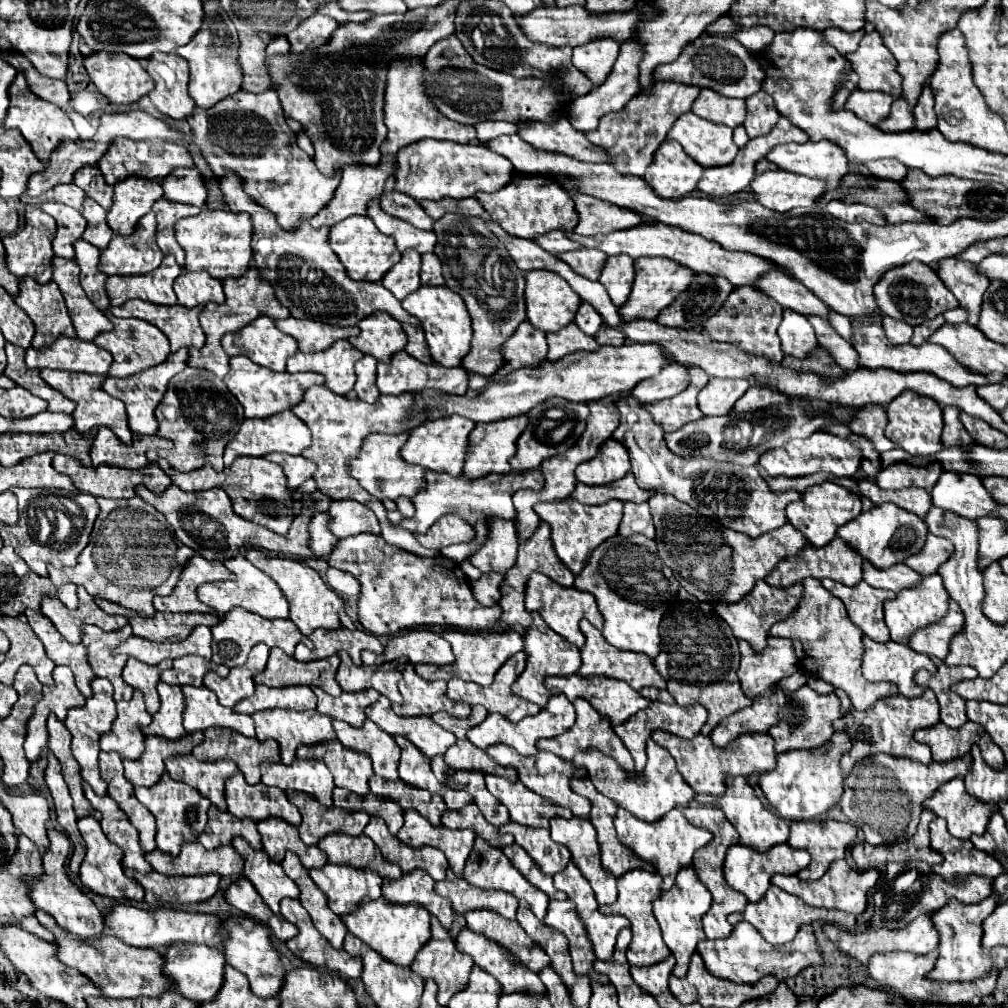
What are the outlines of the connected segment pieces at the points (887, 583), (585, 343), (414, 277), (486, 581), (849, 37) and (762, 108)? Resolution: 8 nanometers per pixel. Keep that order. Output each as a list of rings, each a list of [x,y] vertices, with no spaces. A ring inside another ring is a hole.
[[[866,561],[862,567],[864,581],[876,589],[890,589],[894,593],[900,593],[902,589],[912,589],[922,581],[922,575],[908,567],[906,563],[896,563],[894,567],[890,567],[890,571],[878,571],[876,567],[870,567],[870,563]]]
[[[576,323],[566,325],[562,331],[556,333],[546,333],[548,337],[548,359],[562,359],[568,353],[574,351],[596,351],[600,345],[594,337],[586,335],[584,331],[580,331],[580,327]]]
[[[406,249],[402,259],[384,275],[382,285],[394,293],[396,299],[404,299],[408,293],[420,287],[420,255],[414,249]]]
[[[490,571],[490,573],[482,575],[478,581],[472,581],[472,593],[478,599],[478,603],[488,605],[488,607],[498,603],[498,595],[500,595],[498,587],[500,587],[502,579],[504,579],[504,575]]]
[[[830,29],[830,31],[824,33],[824,37],[842,55],[848,55],[848,53],[852,53],[852,51],[858,49],[858,45],[860,45],[860,41],[864,37],[864,29],[860,29],[856,33],[844,33],[844,31],[838,31],[838,29]]]
[[[758,91],[758,95],[752,95],[746,99],[746,119],[744,119],[744,129],[748,137],[760,137],[770,133],[770,129],[778,121],[778,111],[774,107],[774,101],[768,99],[764,91]]]

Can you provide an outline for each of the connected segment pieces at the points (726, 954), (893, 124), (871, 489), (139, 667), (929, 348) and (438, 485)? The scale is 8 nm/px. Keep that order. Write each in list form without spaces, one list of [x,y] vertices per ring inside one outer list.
[[[740,921],[734,925],[732,933],[724,939],[704,939],[698,943],[698,955],[704,959],[706,969],[720,977],[720,979],[730,979],[736,983],[756,983],[764,975],[776,975],[778,981],[784,981],[788,977],[794,977],[808,965],[818,965],[822,963],[822,953],[816,945],[814,931],[810,925],[802,925],[794,937],[794,941],[774,947],[770,945],[762,933],[758,933],[750,923]]]
[[[896,99],[894,107],[890,111],[890,119],[886,119],[886,123],[878,125],[882,131],[890,131],[890,133],[900,133],[900,131],[912,131],[916,127],[912,109],[908,105],[906,99]]]
[[[862,479],[858,483],[858,487],[862,487],[862,495],[866,495],[870,501],[874,501],[874,505],[894,503],[900,509],[918,515],[920,519],[926,519],[928,509],[932,507],[932,499],[930,499],[928,491],[918,491],[914,487],[910,487],[906,491],[878,491],[878,487],[874,487],[874,483],[870,483],[870,479]]]
[[[130,657],[126,667],[124,667],[122,679],[128,685],[132,685],[134,689],[142,691],[150,715],[154,715],[160,709],[160,699],[156,693],[156,685],[160,681],[160,669],[156,665],[146,665],[146,663]]]
[[[876,309],[876,313],[872,317],[853,317],[850,318],[852,327],[854,327],[854,349],[858,351],[858,361],[868,367],[868,369],[892,369],[892,371],[900,371],[900,373],[930,373],[936,375],[938,379],[948,381],[954,387],[968,387],[968,385],[988,385],[988,377],[982,373],[974,373],[970,369],[966,369],[962,363],[958,363],[954,359],[954,355],[950,351],[946,351],[942,345],[936,343],[922,343],[922,345],[892,345],[888,341],[883,327],[882,327],[883,314],[881,310]]]
[[[539,468],[532,471],[524,471],[524,473],[516,473],[510,471],[506,475],[484,475],[484,477],[476,477],[470,479],[466,475],[458,475],[452,477],[450,473],[438,473],[438,471],[428,471],[426,473],[426,481],[428,481],[428,489],[420,491],[412,503],[416,507],[416,513],[412,519],[404,519],[400,523],[400,527],[412,531],[412,533],[424,533],[436,519],[440,519],[446,513],[458,513],[460,517],[464,517],[468,523],[474,525],[476,529],[476,541],[474,543],[461,543],[450,545],[440,551],[440,554],[448,559],[452,559],[455,563],[462,563],[466,560],[466,555],[470,551],[474,551],[474,547],[482,545],[482,535],[486,535],[486,519],[488,517],[504,517],[504,519],[514,519],[514,505],[512,505],[512,495],[518,489],[540,490],[544,485],[544,477]]]

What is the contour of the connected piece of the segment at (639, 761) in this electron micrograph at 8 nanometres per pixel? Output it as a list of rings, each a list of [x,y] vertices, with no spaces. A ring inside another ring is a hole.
[[[654,703],[650,709],[638,711],[638,713],[632,715],[630,719],[626,719],[622,725],[614,727],[614,733],[622,739],[624,747],[626,747],[626,749],[630,751],[630,755],[634,757],[636,771],[640,773],[640,771],[644,769],[644,765],[646,765],[646,741],[650,739],[652,731],[662,729],[662,731],[668,731],[668,733],[672,733],[672,735],[676,735],[676,737],[682,737],[682,739],[694,739],[694,737],[700,733],[700,729],[702,729],[702,725],[706,723],[706,719],[708,719],[708,711],[706,711],[704,707],[700,707],[700,705],[694,705],[694,707],[670,705],[670,707],[664,709],[660,703]]]

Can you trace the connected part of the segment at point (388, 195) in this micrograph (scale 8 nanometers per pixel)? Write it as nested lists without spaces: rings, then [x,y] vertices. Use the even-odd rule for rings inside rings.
[[[392,179],[386,183],[384,187],[384,193],[380,197],[380,205],[382,209],[392,215],[392,217],[398,217],[402,221],[408,221],[412,223],[414,227],[420,227],[420,229],[432,229],[434,221],[424,213],[424,209],[414,201],[410,199],[408,195],[402,195],[400,191],[394,191],[392,187]]]

